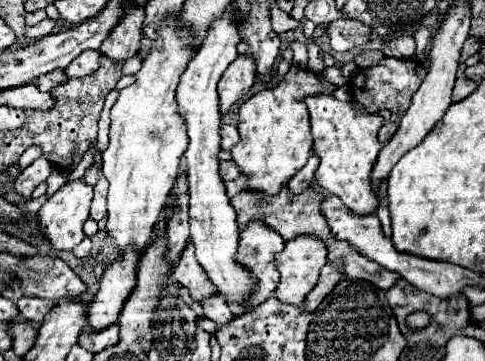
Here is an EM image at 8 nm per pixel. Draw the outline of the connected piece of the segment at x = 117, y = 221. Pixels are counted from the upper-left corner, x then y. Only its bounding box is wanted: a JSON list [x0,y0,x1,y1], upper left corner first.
[102,21,192,253]

